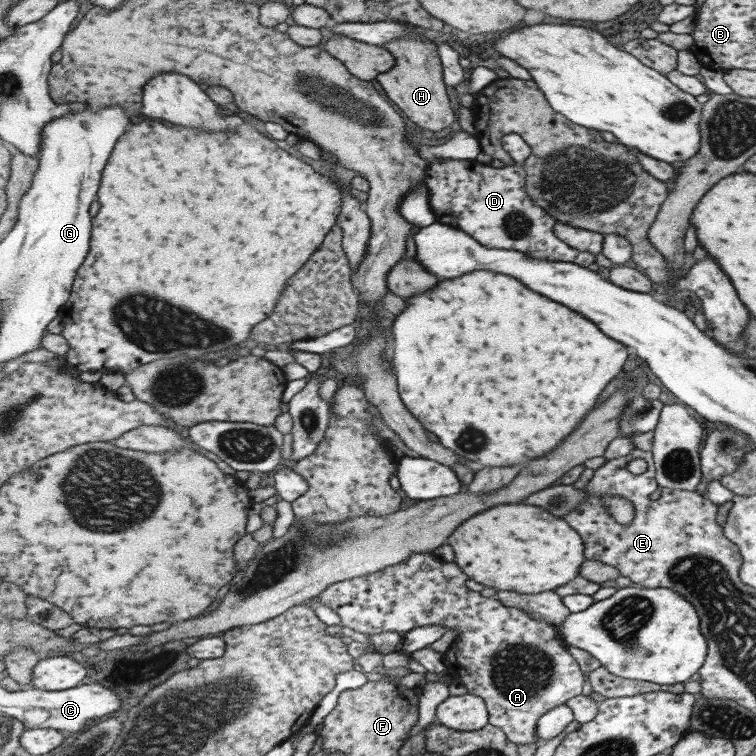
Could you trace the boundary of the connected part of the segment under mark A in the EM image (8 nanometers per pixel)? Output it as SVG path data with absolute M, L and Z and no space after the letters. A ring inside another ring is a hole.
M420 552L419 554L414 554L406 561L400 562L398 565L389 566L379 572L337 582L335 585L332 585L330 589L323 592L318 600L321 602L322 606L333 609L339 615L342 626L365 635L379 634L379 632L409 632L427 626L443 626L443 628L447 628L447 630L458 631L456 642L444 654L445 665L448 668L446 672L449 674L451 680L453 680L453 683L457 684L457 686L463 685L467 688L469 694L479 695L483 698L490 710L490 725L501 728L513 742L518 744L531 744L532 742L539 745L542 743L540 738L538 738L539 720L543 718L542 716L547 714L550 710L566 704L567 700L570 698L583 694L585 676L583 672L581 672L581 666L579 666L579 662L571 656L570 651L567 650L566 641L563 639L562 635L557 633L555 625L535 619L534 616L531 616L529 610L507 607L506 604L501 603L501 601L495 597L485 598L485 596L481 596L480 591L475 592L469 590L467 584L465 584L467 580L469 580L469 575L457 562L455 562L455 560L451 562L441 561L431 552Z

